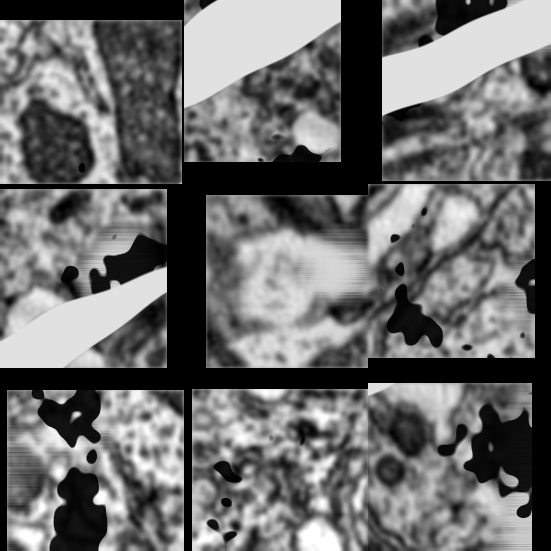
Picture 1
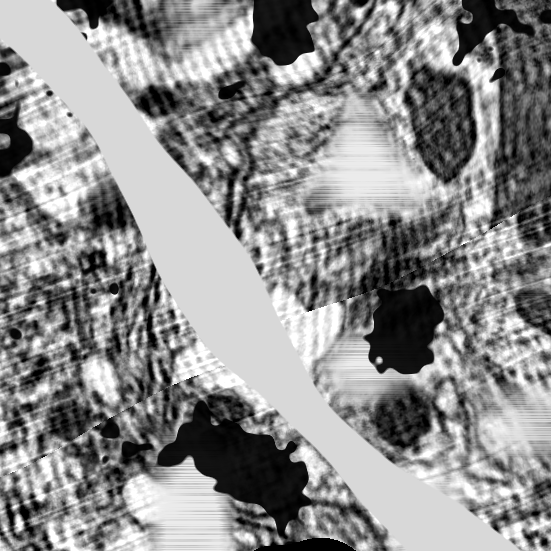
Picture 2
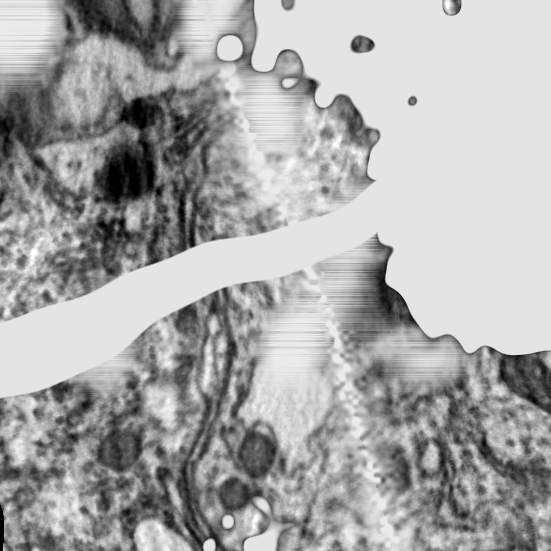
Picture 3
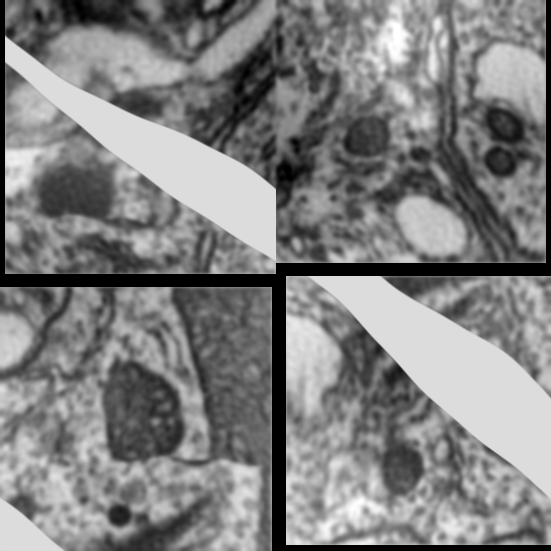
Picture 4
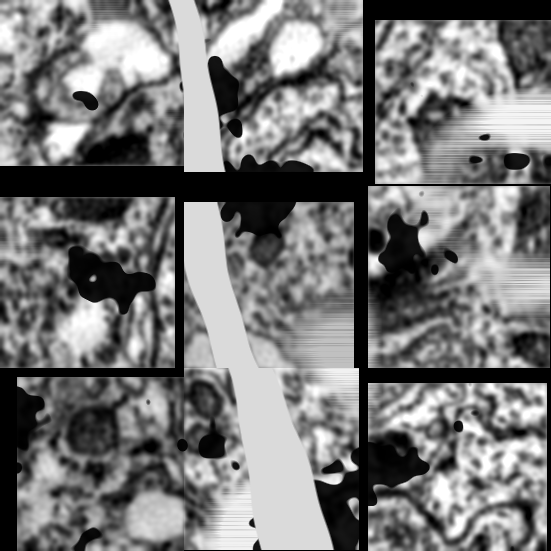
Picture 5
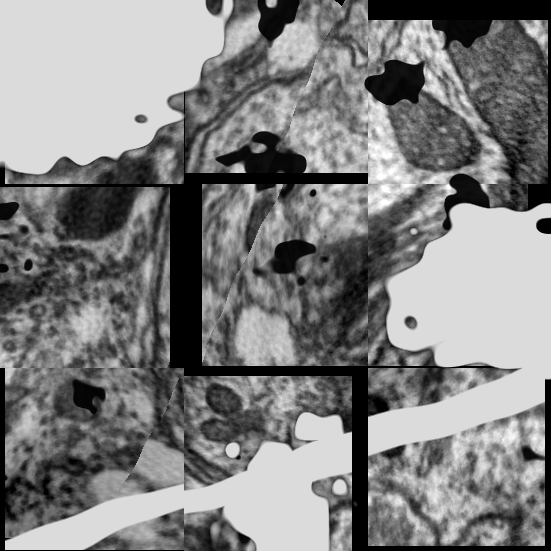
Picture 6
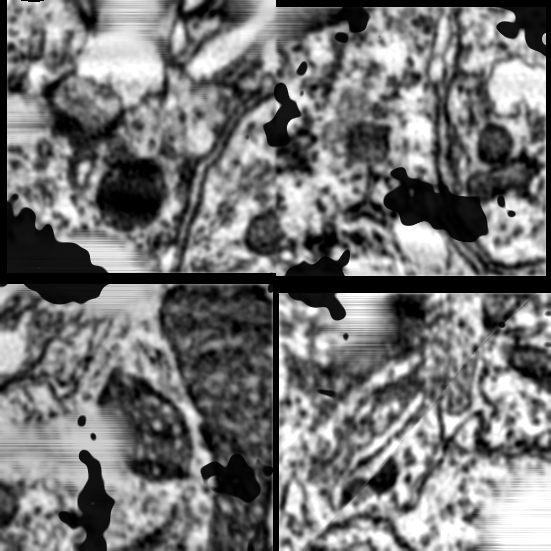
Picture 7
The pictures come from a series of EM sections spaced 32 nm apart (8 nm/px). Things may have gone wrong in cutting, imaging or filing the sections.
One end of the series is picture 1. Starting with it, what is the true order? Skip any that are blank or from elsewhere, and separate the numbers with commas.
1, 2, 3, 4, 5, 6, 7

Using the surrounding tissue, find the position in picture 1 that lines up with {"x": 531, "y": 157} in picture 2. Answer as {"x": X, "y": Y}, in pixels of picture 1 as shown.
{"x": 154, "y": 170}

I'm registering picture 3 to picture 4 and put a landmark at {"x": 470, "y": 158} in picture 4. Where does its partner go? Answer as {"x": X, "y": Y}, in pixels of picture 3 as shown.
{"x": 205, "y": 486}

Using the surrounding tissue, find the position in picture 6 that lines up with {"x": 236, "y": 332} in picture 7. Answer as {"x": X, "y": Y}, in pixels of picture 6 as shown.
{"x": 506, "y": 66}

